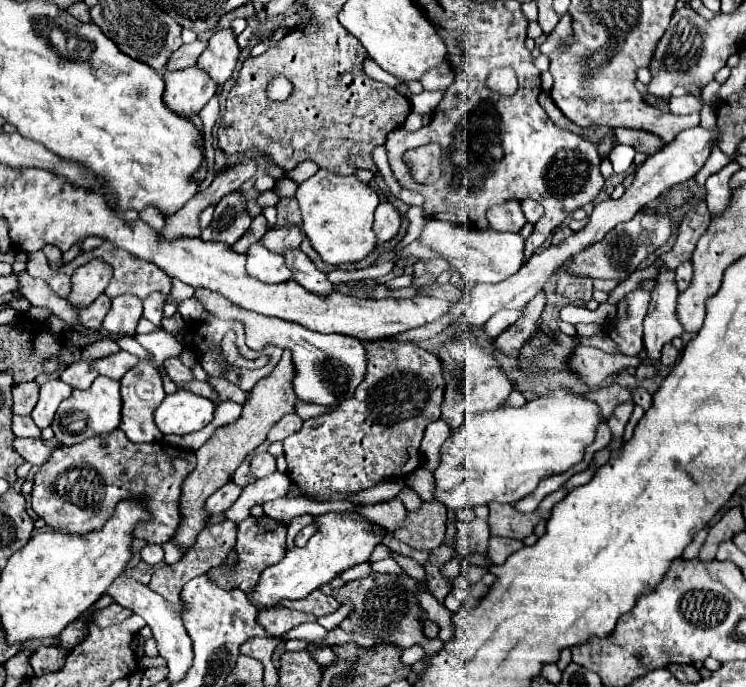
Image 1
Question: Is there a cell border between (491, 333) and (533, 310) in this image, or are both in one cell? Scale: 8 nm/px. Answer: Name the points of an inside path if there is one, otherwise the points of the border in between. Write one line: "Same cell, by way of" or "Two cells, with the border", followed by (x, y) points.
Two cells, with the border (491, 343), (511, 323), (519, 320), (522, 310)

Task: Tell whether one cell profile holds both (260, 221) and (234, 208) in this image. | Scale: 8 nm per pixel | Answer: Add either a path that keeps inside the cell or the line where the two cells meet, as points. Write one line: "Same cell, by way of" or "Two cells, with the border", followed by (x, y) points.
Two cells, with the border (232, 247), (248, 231), (248, 228), (250, 227), (250, 224), (252, 223), (253, 219)

